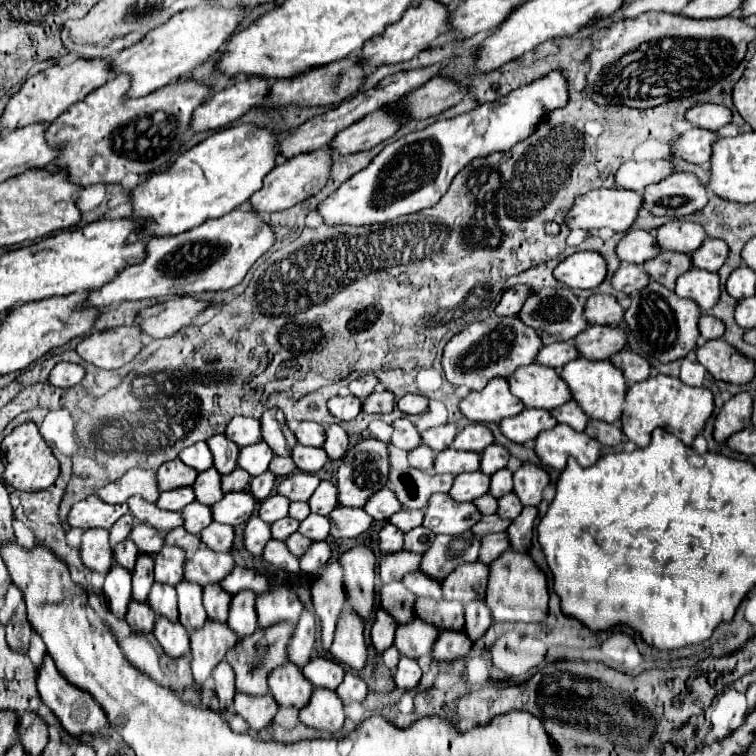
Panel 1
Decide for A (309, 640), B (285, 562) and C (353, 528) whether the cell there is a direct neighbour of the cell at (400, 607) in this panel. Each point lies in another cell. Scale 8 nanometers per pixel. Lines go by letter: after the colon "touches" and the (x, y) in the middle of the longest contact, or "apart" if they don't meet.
A: apart
B: apart
C: apart

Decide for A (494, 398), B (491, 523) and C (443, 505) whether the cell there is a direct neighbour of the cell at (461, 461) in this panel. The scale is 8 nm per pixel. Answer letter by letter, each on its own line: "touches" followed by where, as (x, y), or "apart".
A: apart
B: apart
C: apart

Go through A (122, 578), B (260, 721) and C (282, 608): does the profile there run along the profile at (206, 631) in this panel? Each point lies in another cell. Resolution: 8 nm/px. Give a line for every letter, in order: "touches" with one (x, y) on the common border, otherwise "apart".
A: apart
B: apart
C: apart

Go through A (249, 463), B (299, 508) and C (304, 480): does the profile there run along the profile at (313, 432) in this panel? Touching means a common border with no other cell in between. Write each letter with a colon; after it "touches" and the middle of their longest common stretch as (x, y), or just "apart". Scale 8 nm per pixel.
A: apart
B: apart
C: apart

